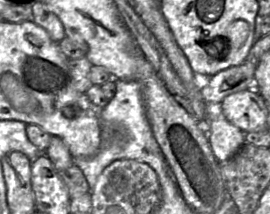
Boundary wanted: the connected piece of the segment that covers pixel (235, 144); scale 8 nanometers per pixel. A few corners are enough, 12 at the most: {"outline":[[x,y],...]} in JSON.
{"outline":[[208,105],[209,144],[226,162],[245,144],[244,132]]}

